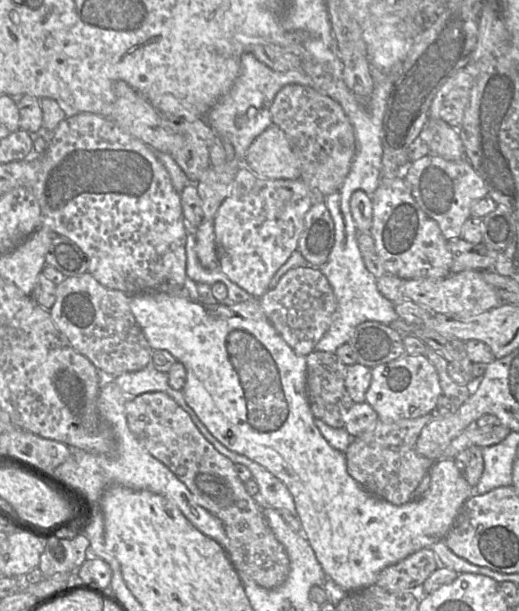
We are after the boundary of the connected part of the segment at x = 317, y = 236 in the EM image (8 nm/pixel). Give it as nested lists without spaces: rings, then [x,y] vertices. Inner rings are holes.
[[[325,200],[314,201],[305,214],[304,229],[298,241],[299,251],[309,265],[320,267],[334,243],[335,228]]]

